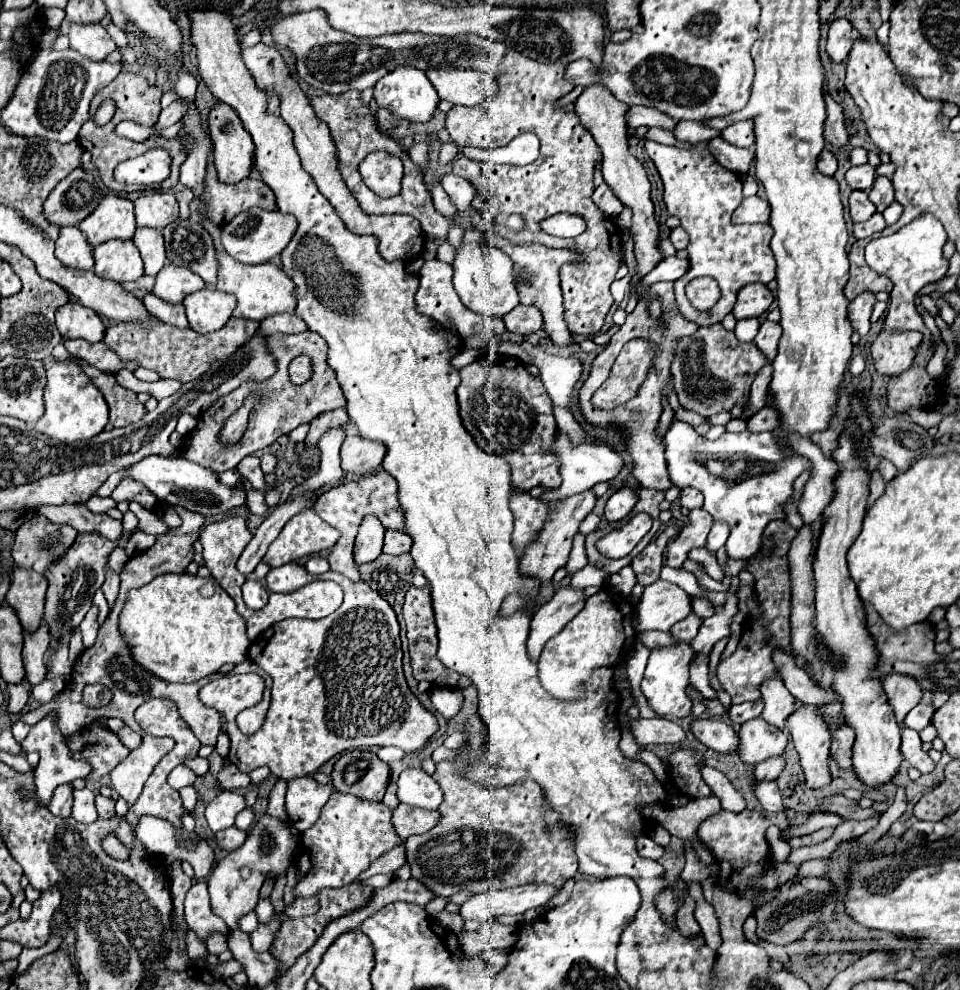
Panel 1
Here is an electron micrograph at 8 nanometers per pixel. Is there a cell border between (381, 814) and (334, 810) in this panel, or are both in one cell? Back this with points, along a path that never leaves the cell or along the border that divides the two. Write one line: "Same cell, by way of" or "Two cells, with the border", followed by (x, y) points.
Same cell, by way of (357, 815)

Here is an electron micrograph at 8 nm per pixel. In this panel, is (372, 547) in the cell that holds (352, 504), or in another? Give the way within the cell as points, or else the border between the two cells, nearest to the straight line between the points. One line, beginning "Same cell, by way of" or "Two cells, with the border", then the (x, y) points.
Two cells, with the border (359, 566), (353, 562), (353, 548), (355, 547), (355, 538), (362, 519), (367, 514), (374, 514), (377, 520), (382, 522), (385, 530)

